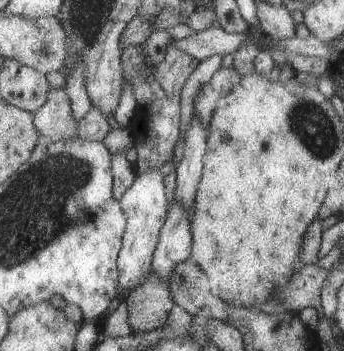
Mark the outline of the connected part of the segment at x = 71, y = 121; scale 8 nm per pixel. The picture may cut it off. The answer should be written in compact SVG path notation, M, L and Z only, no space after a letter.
M67 88L63 90L51 90L49 99L46 104L40 108L35 114L37 129L41 136L48 136L52 142L56 141L73 141L78 139L78 119L74 116L71 96L68 94Z

